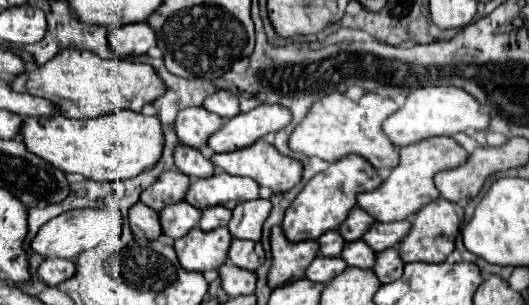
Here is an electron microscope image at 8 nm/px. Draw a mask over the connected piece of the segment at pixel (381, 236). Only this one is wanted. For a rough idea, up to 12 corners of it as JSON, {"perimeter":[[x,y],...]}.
{"perimeter":[[410,220],[374,222],[362,236],[382,252],[410,232]]}

